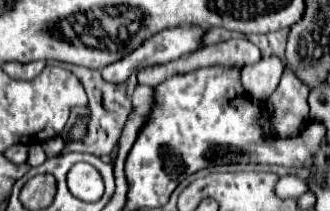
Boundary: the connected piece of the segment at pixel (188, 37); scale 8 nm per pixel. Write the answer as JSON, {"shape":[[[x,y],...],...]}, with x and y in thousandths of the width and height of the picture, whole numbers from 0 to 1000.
{"shape":[[[612,128],[497,137],[461,166],[448,194],[436,194],[418,232],[406,232],[376,280],[315,318],[309,365],[339,393],[370,393],[412,327],[430,327],[448,308],[491,308],[497,289],[521,289],[533,270],[552,270],[558,251],[594,242],[606,223],[612,156],[618,156]]]}

